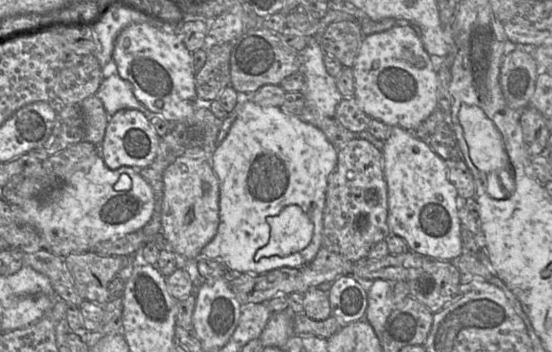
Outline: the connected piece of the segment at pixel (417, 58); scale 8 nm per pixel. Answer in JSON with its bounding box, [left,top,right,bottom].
[352,24,438,129]

